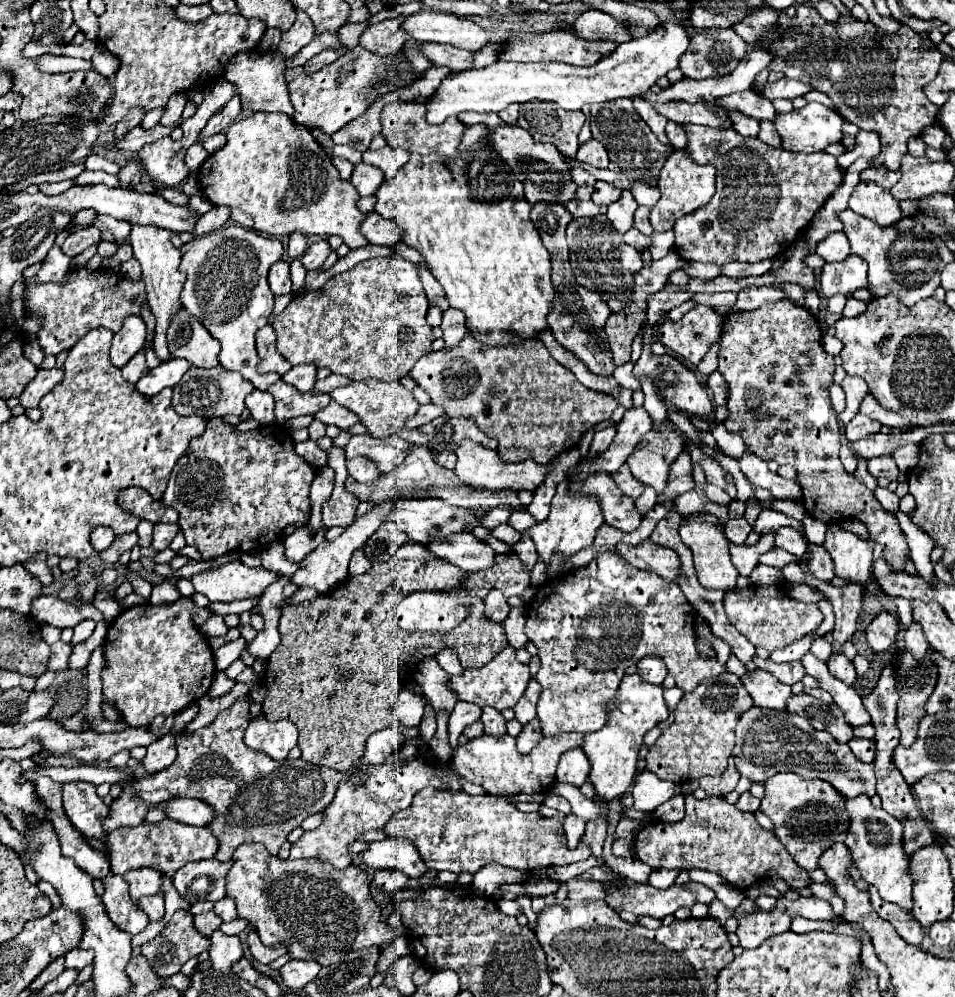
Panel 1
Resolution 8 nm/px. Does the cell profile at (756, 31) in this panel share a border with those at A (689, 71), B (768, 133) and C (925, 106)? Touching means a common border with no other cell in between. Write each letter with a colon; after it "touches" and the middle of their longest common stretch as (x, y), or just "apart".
A: touches (741, 37)
B: apart
C: touches (771, 30)

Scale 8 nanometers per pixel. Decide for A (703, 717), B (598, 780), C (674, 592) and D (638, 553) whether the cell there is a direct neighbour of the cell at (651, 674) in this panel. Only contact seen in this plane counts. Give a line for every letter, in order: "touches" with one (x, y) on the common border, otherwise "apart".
A: apart
B: touches (647, 680)
C: touches (658, 658)
D: apart

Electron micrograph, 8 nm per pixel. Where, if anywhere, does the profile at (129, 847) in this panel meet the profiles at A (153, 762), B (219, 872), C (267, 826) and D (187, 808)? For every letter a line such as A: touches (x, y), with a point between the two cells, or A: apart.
A: apart
B: touches (190, 861)
C: touches (215, 837)
D: touches (185, 823)

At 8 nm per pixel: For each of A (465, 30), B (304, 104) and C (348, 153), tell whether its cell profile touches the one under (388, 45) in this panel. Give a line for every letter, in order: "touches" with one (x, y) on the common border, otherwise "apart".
A: touches (402, 29)
B: touches (372, 51)
C: apart

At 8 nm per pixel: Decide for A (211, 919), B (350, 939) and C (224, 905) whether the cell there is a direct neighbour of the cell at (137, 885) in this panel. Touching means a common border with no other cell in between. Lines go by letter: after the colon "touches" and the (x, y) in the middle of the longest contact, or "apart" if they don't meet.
A: apart
B: apart
C: apart

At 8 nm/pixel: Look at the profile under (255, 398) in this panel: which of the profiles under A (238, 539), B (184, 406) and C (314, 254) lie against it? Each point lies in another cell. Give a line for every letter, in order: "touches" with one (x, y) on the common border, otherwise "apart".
A: touches (266, 424)
B: touches (245, 398)
C: apart

